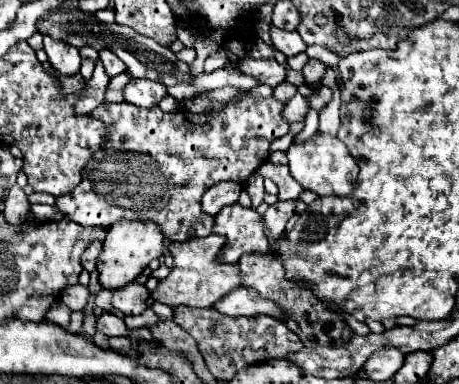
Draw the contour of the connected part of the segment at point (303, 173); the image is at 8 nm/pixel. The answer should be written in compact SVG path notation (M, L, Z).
M317 134L299 146L289 146L287 150L291 176L305 188L315 192L317 196L349 196L355 188L355 180L359 174L359 166L353 156L347 152L347 146L333 136Z

